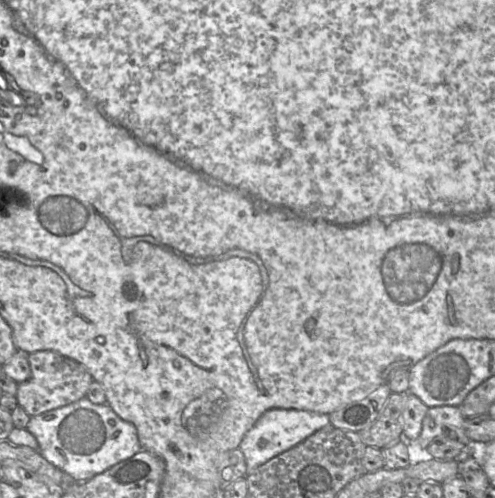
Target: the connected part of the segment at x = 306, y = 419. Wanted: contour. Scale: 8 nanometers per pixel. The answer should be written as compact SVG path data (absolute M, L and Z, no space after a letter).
M271 408L265 411L245 433L239 445L239 449L245 456L247 474L275 456L301 443L328 424L331 424L329 415L325 413L283 408Z

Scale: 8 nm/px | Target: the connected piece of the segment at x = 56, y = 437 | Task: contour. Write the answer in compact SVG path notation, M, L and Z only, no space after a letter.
M87 397L31 416L26 430L36 438L41 455L77 482L91 479L142 449L131 422L119 417L108 404L94 404Z

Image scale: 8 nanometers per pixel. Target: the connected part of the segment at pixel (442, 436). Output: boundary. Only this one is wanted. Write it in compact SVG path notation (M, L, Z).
M458 406L430 407L423 419L417 443L426 449L436 440L453 440L468 447L468 454L473 444L466 434L465 422L466 418Z

